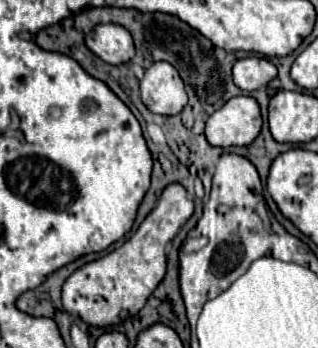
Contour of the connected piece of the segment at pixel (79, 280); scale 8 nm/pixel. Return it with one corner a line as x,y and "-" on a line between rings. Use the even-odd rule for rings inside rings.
180,183
168,185
154,211
122,247
80,267
66,279
62,287
64,309
78,315
92,327
118,325
134,317
134,313
138,313
146,305
150,293
166,275
166,245
176,237
176,233
192,217
192,213
194,203
188,199
186,189

